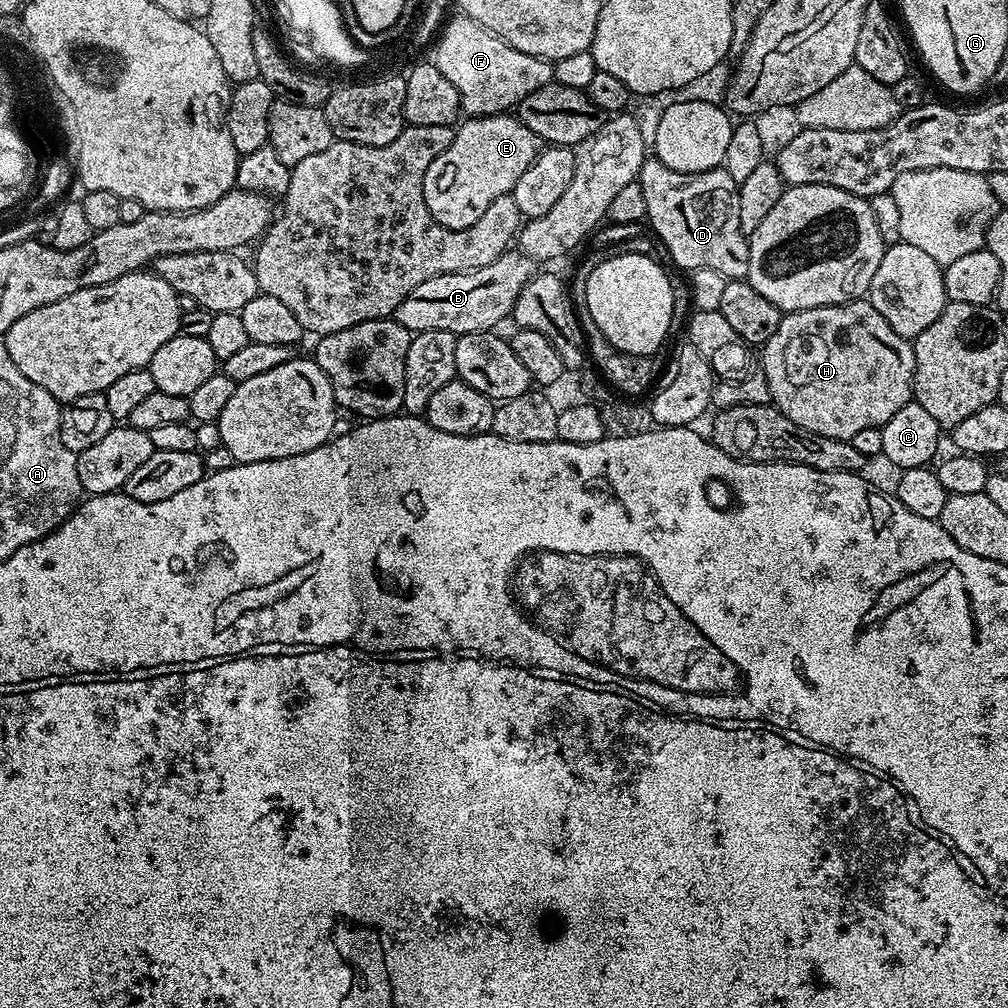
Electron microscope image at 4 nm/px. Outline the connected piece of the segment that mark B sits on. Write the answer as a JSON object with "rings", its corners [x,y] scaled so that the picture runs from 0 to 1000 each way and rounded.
{"rings":[[[515,248],[500,250],[486,264],[471,266],[465,270],[451,270],[450,272],[435,272],[431,276],[423,276],[419,284],[411,284],[403,296],[393,305],[391,315],[403,328],[410,331],[423,327],[446,327],[453,333],[461,333],[467,329],[487,329],[501,316],[507,314],[508,306],[516,289],[524,283],[530,273],[530,259],[527,254],[521,254]]]}

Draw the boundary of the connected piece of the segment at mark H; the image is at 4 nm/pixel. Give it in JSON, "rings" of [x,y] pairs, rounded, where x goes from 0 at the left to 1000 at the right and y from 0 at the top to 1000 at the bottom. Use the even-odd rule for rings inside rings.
{"rings":[[[860,297],[845,298],[842,302],[828,302],[775,313],[772,327],[756,342],[756,364],[760,379],[764,379],[766,401],[784,419],[792,419],[796,427],[819,431],[819,435],[845,437],[847,431],[860,425],[876,425],[895,403],[906,396],[907,347],[903,338],[892,333],[867,308]]]}

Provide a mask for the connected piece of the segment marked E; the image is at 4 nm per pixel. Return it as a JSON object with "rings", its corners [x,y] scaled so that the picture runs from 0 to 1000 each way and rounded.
{"rings":[[[497,113],[494,115],[470,115],[461,118],[450,130],[450,141],[427,161],[427,169],[423,169],[419,181],[419,192],[423,196],[423,208],[438,224],[446,228],[462,228],[482,212],[490,196],[505,193],[510,185],[514,185],[514,177],[530,162],[538,150],[538,140],[526,125],[516,120],[515,114]]]}

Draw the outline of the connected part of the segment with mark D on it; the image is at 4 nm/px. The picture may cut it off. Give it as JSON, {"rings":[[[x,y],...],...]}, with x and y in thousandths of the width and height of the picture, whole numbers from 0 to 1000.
{"rings":[[[652,157],[640,158],[635,166],[633,182],[637,185],[637,192],[641,195],[642,221],[647,221],[651,234],[663,245],[663,254],[675,266],[703,266],[712,268],[712,272],[724,278],[736,278],[741,275],[744,264],[744,248],[742,234],[734,227],[732,216],[732,192],[734,184],[724,177],[718,166],[702,168],[699,171],[677,172],[666,168]]]}

